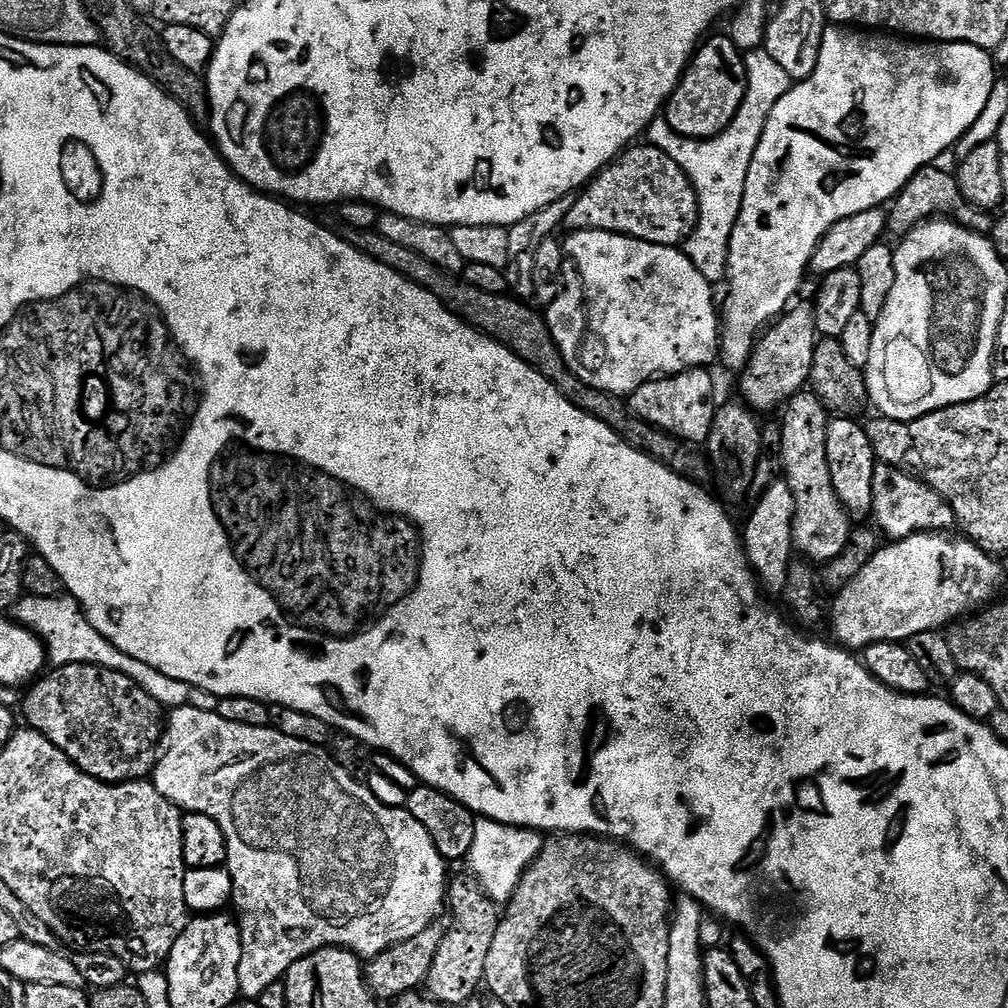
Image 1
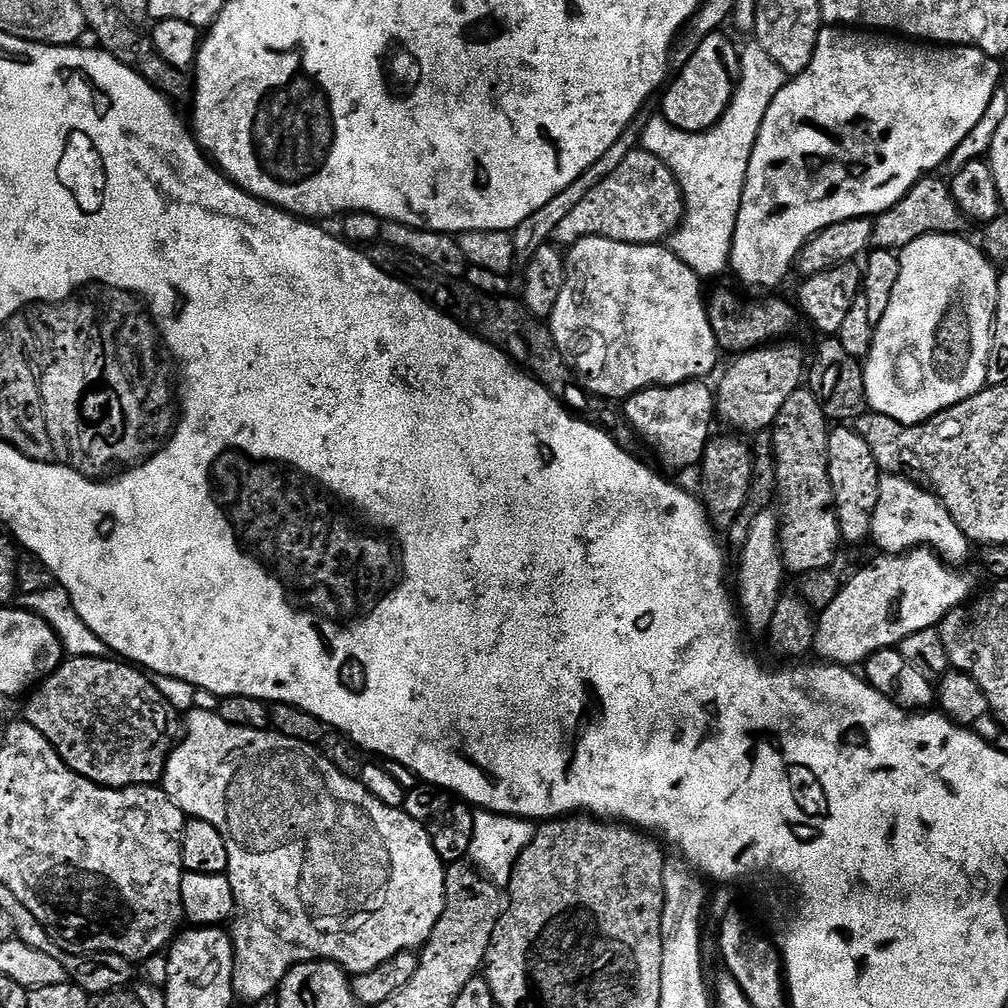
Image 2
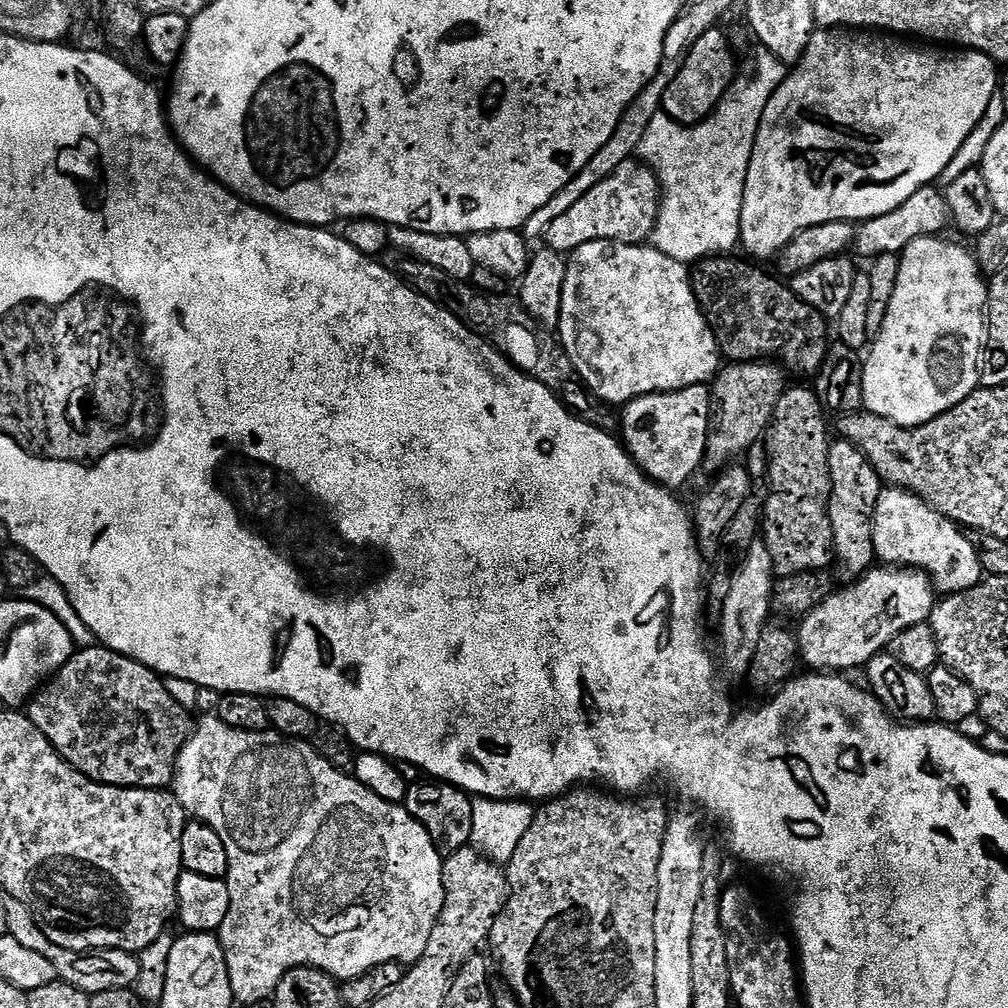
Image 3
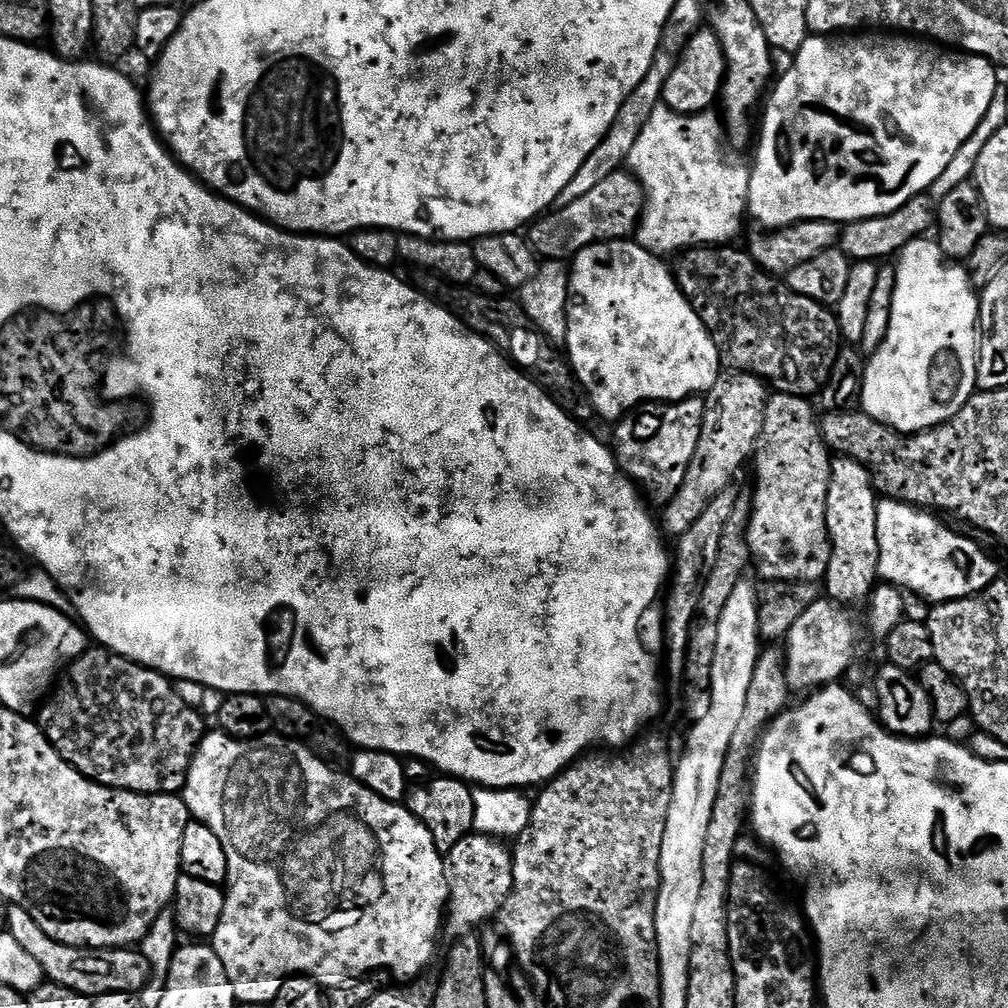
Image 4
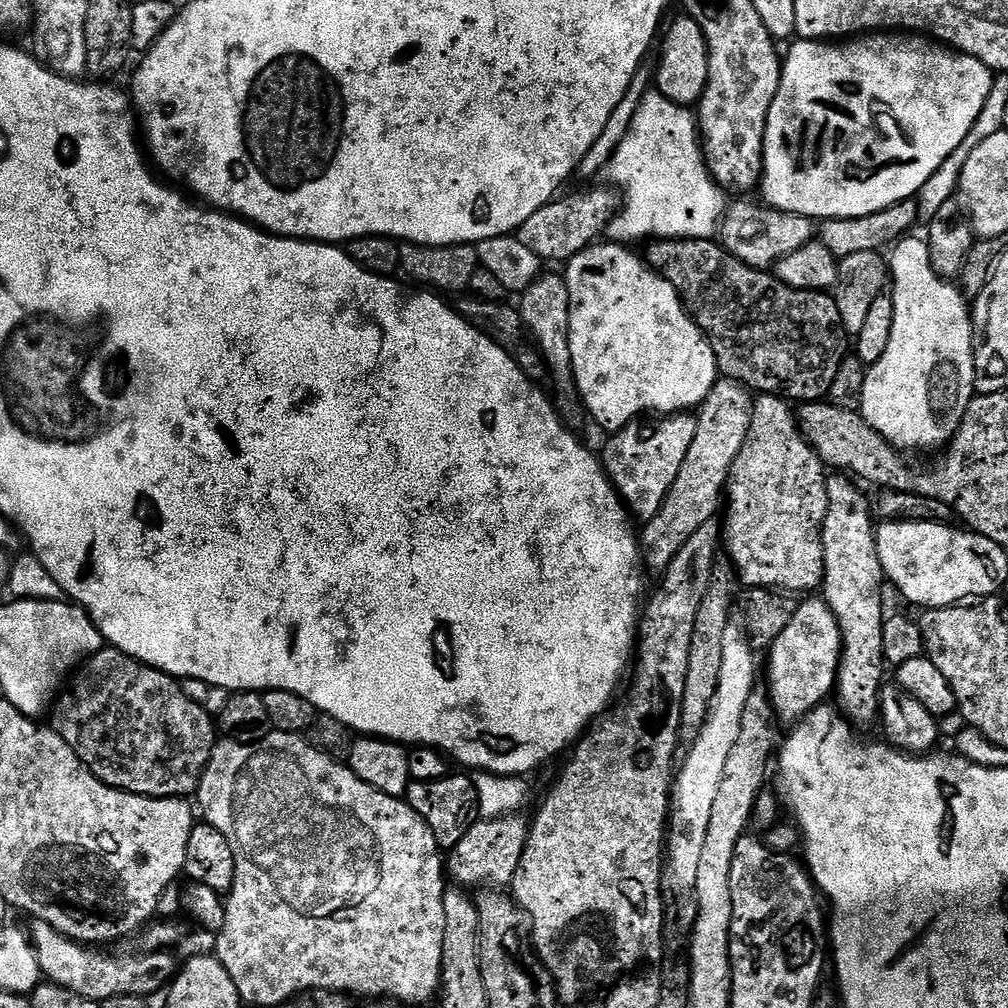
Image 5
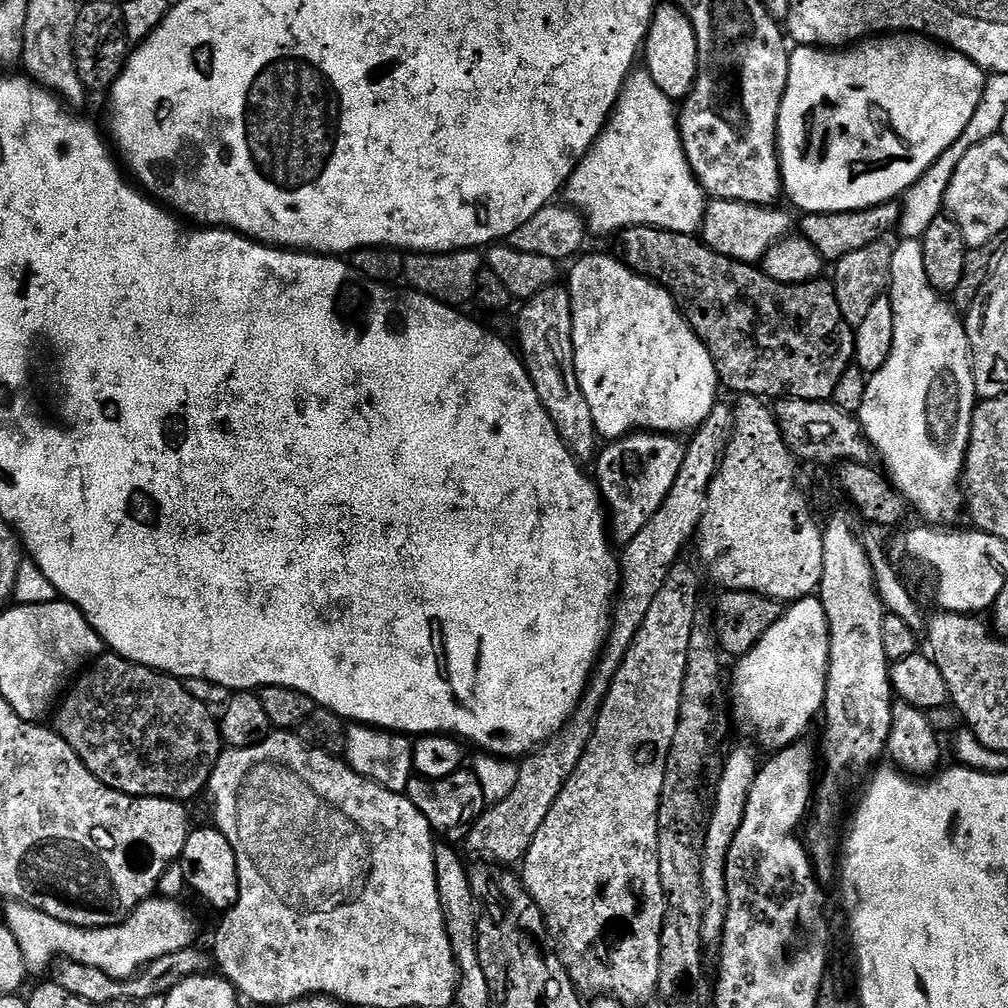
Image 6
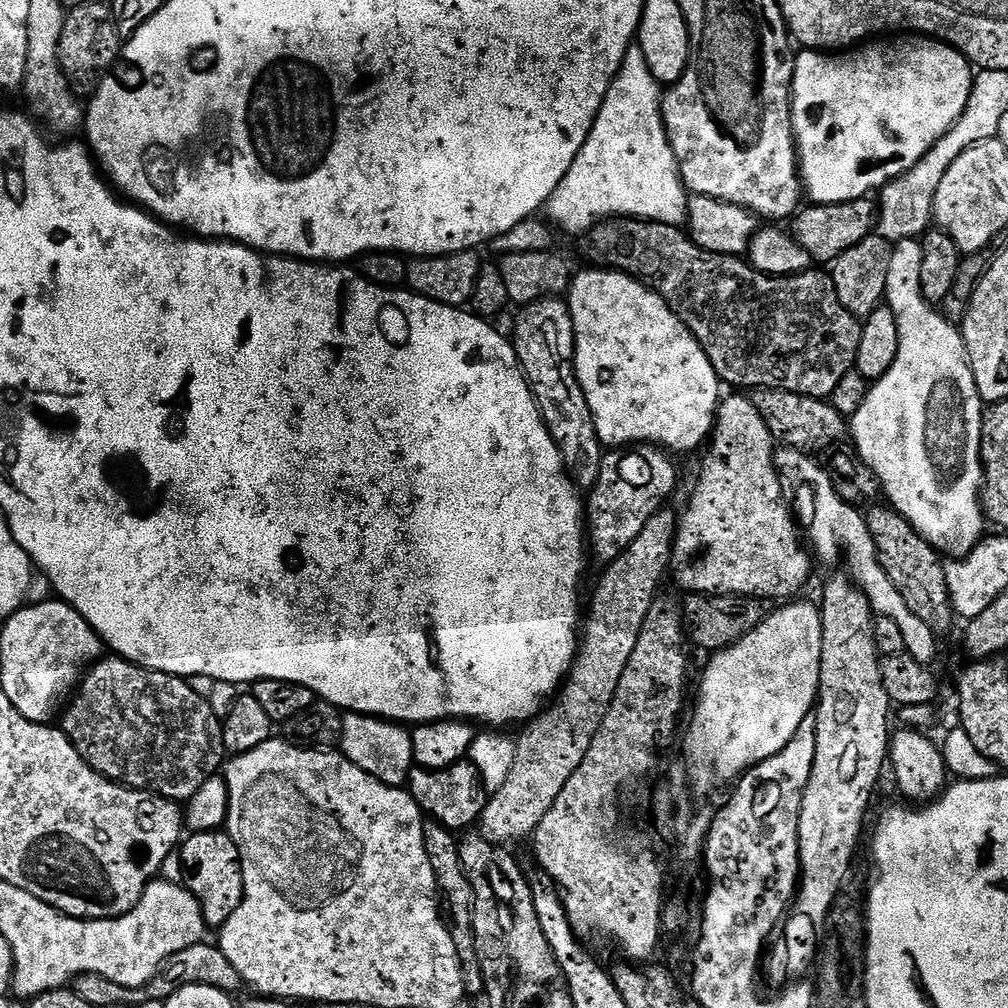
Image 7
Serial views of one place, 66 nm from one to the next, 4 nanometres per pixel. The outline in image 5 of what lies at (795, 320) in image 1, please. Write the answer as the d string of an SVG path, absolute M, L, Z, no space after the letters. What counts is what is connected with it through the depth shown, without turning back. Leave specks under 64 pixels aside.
M720 378L695 413L694 442L690 442L682 470L678 470L678 478L674 478L674 486L670 486L670 494L666 494L658 514L647 520L643 525L644 533L641 531L638 536L643 563L647 567L649 564L656 574L667 570L670 562L674 562L674 554L678 554L688 539L717 515L715 512L719 508L721 511L732 467L742 450L742 442L746 442L746 434L750 434L753 403L753 393L744 385Z

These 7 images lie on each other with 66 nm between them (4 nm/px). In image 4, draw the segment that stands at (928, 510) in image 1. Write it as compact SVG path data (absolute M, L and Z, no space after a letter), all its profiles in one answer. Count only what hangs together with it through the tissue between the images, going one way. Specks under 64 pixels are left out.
M881 499L876 505L878 510L878 570L880 571L879 579L885 584L891 584L892 587L903 590L905 593L913 592L916 596L921 596L924 600L932 600L933 605L944 604L948 600L961 600L967 596L977 596L982 590L986 590L986 586L990 586L1001 575L1000 568L992 561L993 557L984 549L980 548L974 542L970 542L970 538L966 538L955 527L947 528L939 515L933 514L931 511L923 508L917 508L910 504L902 504L899 500Z

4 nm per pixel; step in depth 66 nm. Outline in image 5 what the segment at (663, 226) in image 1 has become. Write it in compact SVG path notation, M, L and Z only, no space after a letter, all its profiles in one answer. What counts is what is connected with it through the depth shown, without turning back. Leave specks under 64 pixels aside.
M603 187L592 188L589 192L572 192L569 196L561 195L559 198L553 198L546 206L534 210L534 214L530 214L530 218L526 218L526 222L522 222L522 226L517 228L514 233L516 240L522 242L522 246L534 250L534 254L538 254L541 262L573 260L582 250L586 250L597 243L605 235L609 222L616 217L618 211L617 193L611 187Z

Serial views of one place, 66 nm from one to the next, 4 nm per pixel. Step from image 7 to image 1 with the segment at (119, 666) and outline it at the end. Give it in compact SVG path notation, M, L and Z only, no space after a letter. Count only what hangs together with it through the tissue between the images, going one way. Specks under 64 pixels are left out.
M70 664L53 667L51 671L41 675L27 689L28 696L26 692L23 697L22 711L24 710L24 716L28 719L25 720L27 727L41 732L51 744L62 750L62 754L66 754L66 758L70 758L70 762L74 762L86 774L104 780L107 784L148 780L156 767L158 745L162 740L160 703L118 670L104 669L94 664Z

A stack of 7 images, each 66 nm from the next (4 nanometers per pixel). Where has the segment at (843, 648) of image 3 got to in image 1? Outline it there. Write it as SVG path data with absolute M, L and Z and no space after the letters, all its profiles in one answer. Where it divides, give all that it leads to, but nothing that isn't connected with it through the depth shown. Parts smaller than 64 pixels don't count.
M915 532L905 540L885 543L866 566L830 604L830 624L835 643L849 650L863 650L878 642L907 642L914 634L935 632L961 619L965 614L983 609L1000 588L1000 568L993 557L967 538L951 540L938 532Z

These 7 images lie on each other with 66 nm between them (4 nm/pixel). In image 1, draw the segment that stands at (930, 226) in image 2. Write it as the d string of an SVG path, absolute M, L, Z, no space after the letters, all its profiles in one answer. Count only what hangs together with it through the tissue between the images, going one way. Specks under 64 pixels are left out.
M940 166L920 168L914 174L914 178L906 182L906 186L900 191L900 195L895 197L888 212L888 232L896 235L896 238L903 238L909 232L913 232L919 224L933 218L954 218L956 223L966 230L979 236L991 237L996 225L996 216L972 205L971 202L966 202L962 190L958 190L955 175L951 171L943 172L942 169L936 167Z

